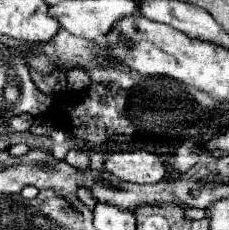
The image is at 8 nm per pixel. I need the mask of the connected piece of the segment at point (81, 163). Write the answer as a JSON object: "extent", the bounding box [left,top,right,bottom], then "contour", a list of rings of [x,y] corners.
{"extent":[64,151,90,171],"contour":[[[68,151],[68,155],[66,155],[64,161],[70,163],[74,169],[80,169],[80,171],[84,171],[84,169],[90,167],[90,155],[84,153],[84,151]]]}

